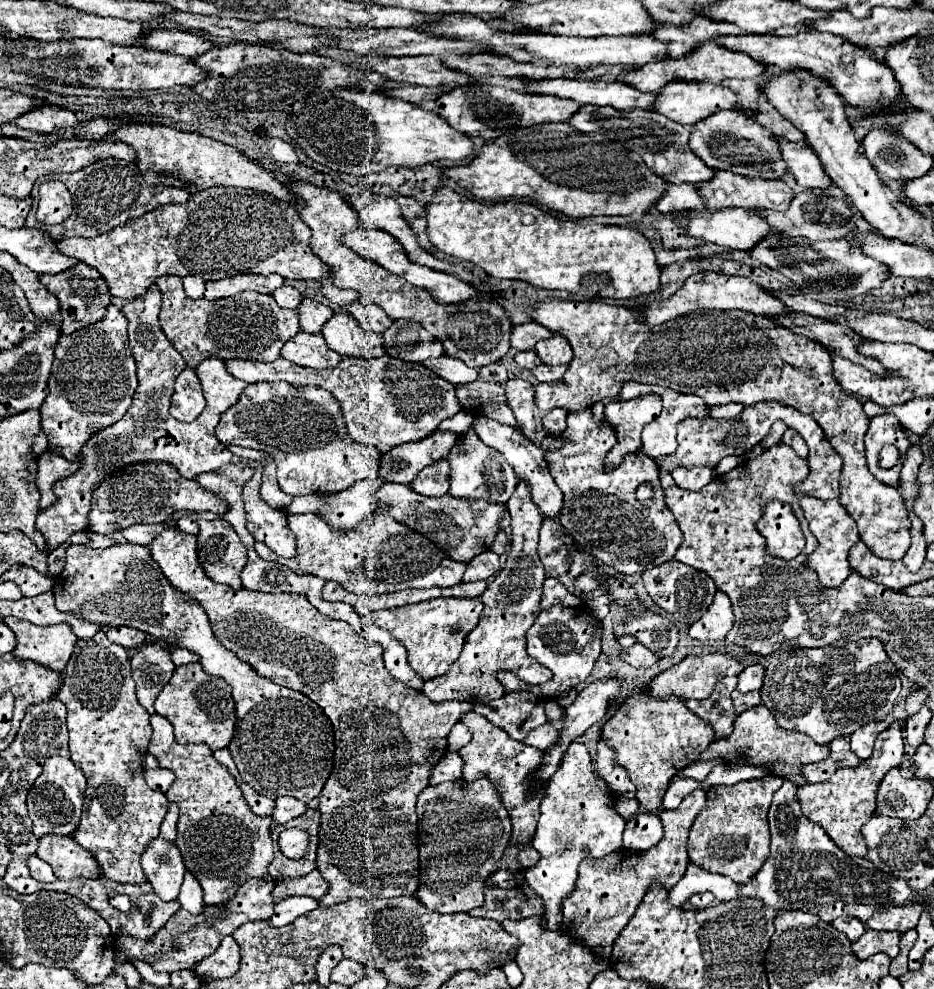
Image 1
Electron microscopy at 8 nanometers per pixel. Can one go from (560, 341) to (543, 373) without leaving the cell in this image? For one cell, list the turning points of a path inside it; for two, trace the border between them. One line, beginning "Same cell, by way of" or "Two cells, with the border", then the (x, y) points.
Two cells, with the border (541, 363), (550, 366), (569, 365)

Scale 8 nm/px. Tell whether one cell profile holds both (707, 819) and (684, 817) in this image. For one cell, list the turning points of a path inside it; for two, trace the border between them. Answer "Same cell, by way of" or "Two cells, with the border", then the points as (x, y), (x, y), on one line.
Two cells, with the border (690, 864), (687, 841), (690, 828), (692, 828), (696, 816), (706, 805), (706, 792)

